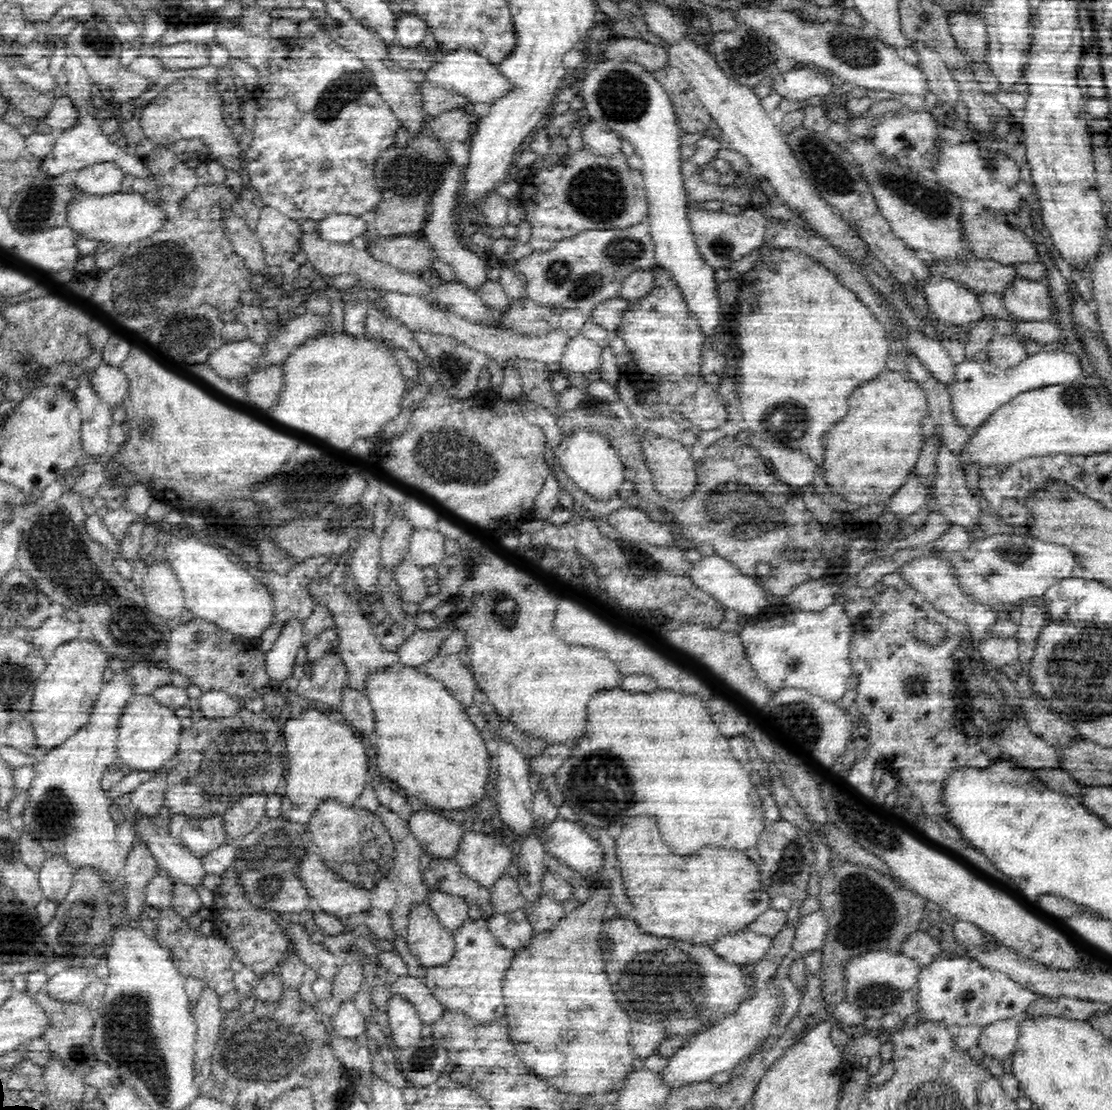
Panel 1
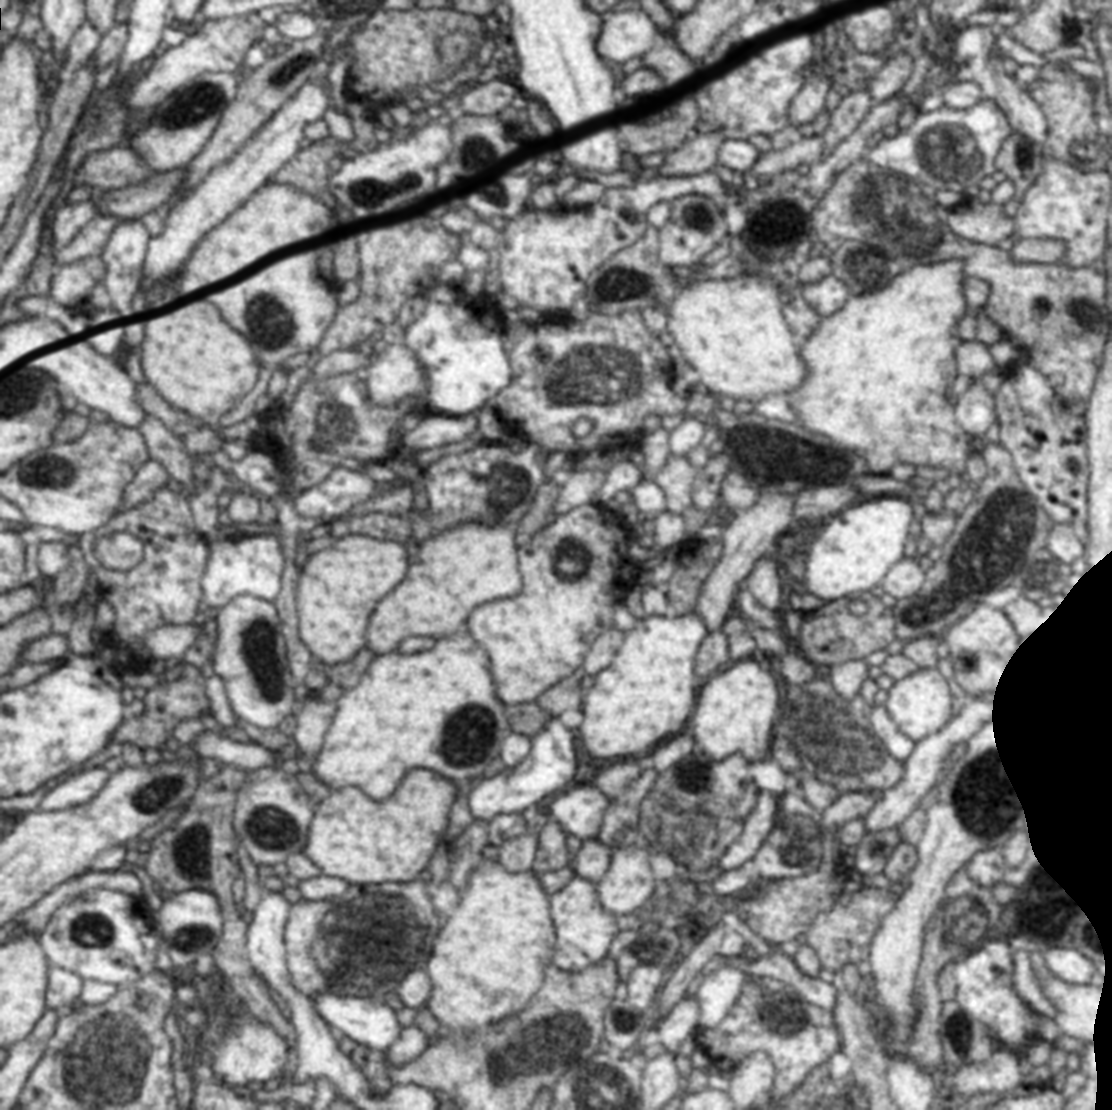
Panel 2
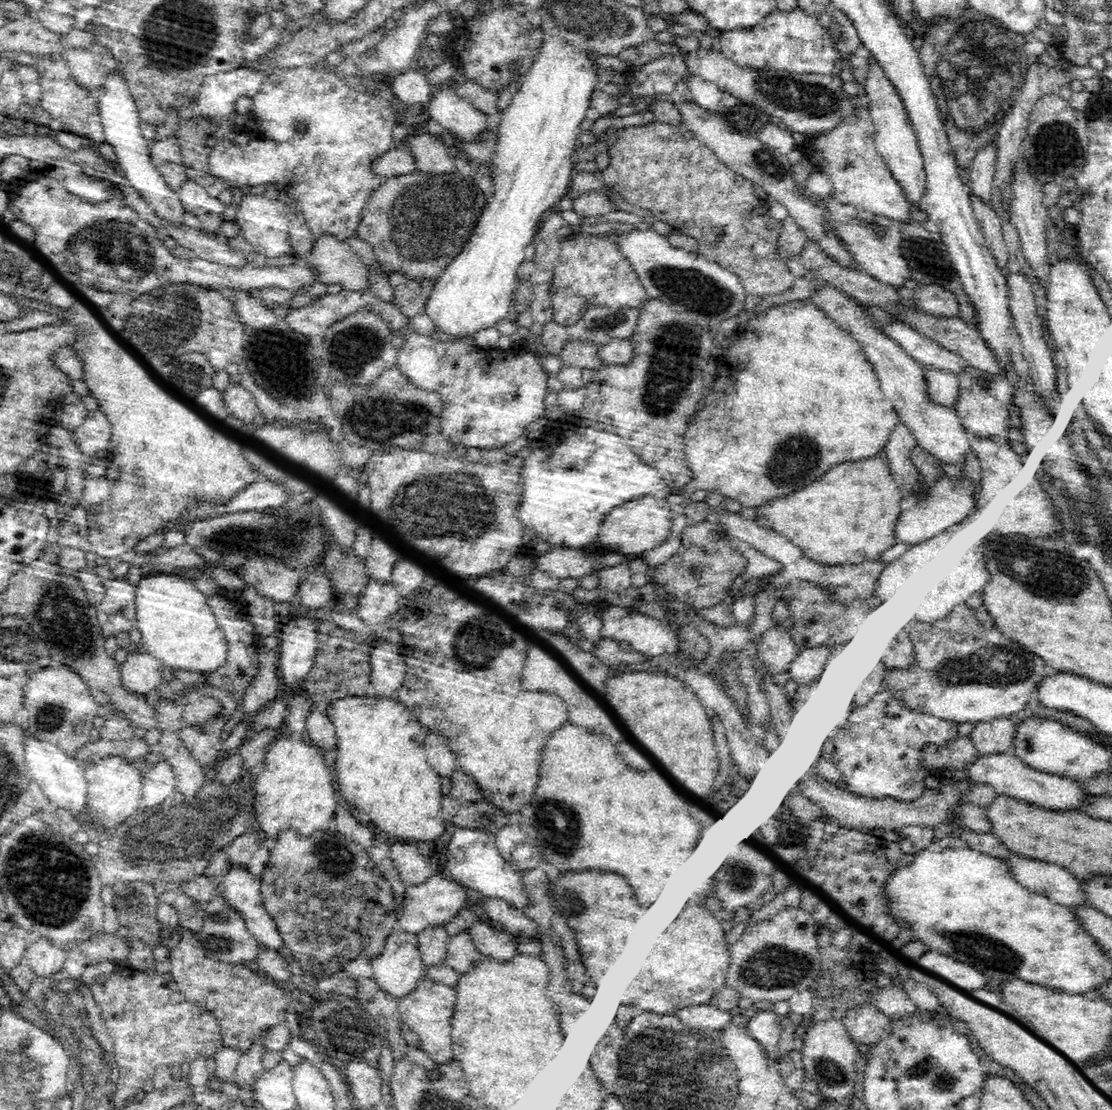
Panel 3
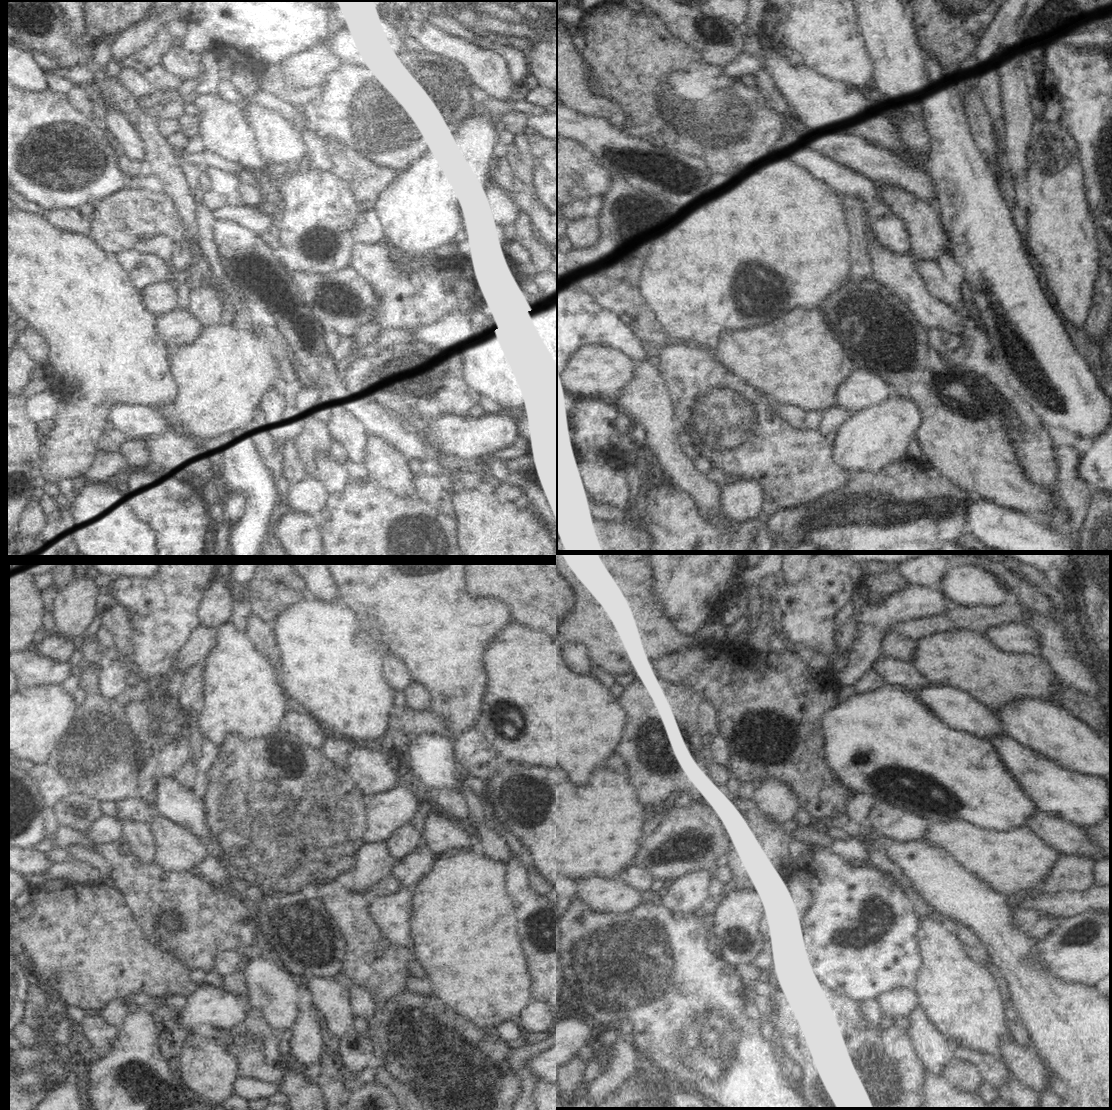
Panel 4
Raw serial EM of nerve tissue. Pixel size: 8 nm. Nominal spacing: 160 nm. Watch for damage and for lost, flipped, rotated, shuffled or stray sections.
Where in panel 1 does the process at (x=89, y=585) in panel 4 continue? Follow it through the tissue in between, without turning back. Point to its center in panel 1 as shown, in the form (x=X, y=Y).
(x=163, y=592)

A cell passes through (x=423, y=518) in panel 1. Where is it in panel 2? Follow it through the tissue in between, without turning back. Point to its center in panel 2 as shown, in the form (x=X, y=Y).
(x=655, y=447)

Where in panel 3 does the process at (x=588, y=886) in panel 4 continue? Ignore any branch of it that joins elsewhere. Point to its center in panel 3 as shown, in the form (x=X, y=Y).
(x=707, y=1018)

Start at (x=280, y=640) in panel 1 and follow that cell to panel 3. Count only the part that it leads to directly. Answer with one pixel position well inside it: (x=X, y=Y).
(x=298, y=647)

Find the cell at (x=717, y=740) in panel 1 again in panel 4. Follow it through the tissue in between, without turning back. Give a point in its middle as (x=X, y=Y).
(x=537, y=711)

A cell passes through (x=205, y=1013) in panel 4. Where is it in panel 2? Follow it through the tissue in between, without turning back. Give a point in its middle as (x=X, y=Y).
(x=716, y=995)

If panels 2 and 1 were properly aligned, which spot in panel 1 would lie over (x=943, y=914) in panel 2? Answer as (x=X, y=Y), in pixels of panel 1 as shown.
(x=100, y=947)

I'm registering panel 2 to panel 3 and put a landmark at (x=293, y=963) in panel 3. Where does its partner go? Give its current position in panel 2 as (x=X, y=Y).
(x=729, y=874)

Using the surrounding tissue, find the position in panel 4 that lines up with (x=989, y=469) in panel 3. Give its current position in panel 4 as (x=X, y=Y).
(x=951, y=316)

